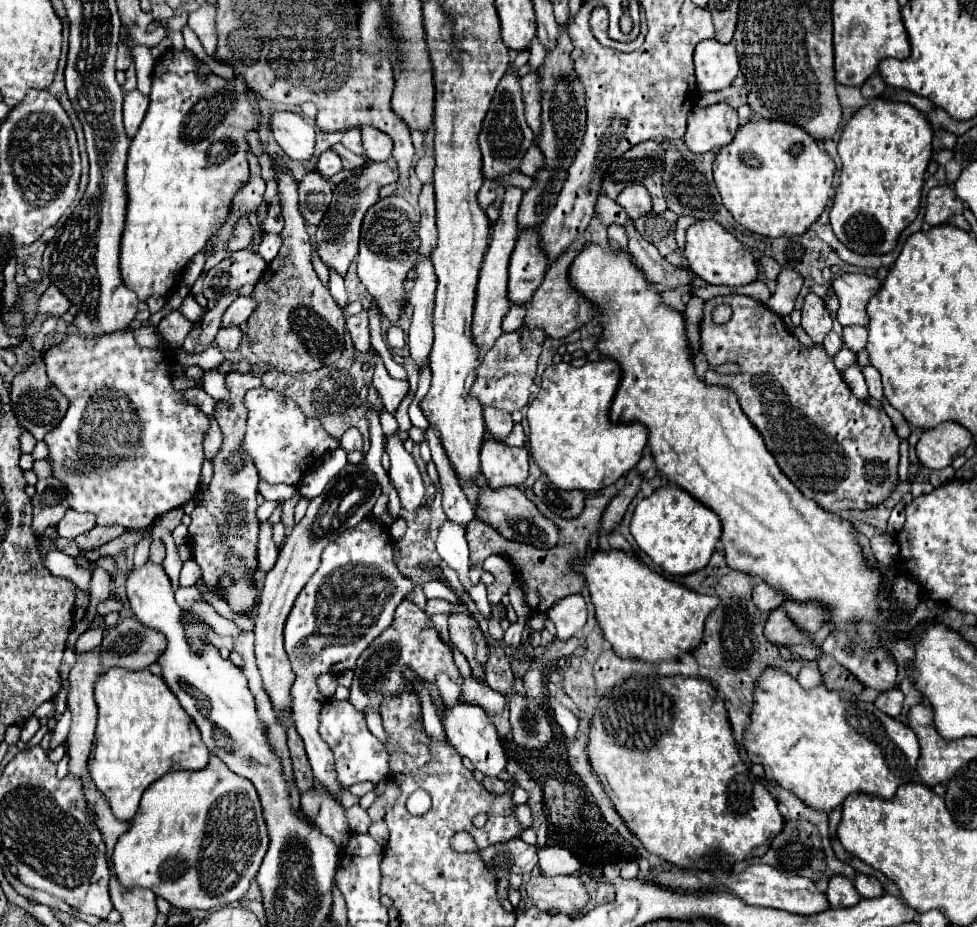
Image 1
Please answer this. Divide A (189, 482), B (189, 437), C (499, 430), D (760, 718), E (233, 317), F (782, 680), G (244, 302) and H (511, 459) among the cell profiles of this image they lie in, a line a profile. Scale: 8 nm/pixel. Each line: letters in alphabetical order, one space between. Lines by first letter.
A B
C
D F
E G
H

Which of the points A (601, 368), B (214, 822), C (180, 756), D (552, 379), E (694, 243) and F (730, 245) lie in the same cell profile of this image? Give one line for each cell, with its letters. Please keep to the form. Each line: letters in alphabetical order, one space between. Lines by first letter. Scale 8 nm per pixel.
A D
B
C
E F

